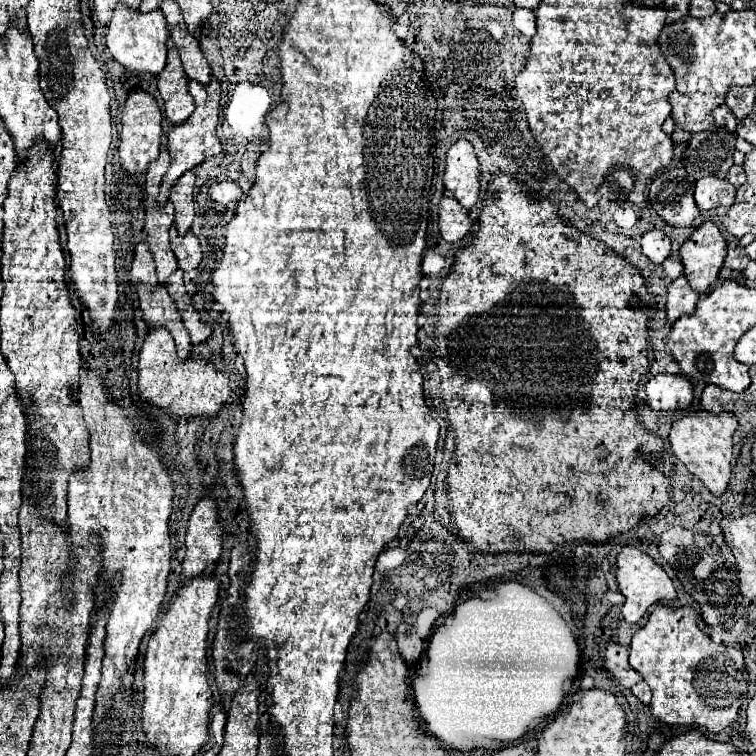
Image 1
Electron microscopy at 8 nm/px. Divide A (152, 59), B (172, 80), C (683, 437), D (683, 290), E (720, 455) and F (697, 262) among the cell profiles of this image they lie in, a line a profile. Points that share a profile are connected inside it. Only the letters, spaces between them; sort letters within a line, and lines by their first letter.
A
B
C E
D
F

